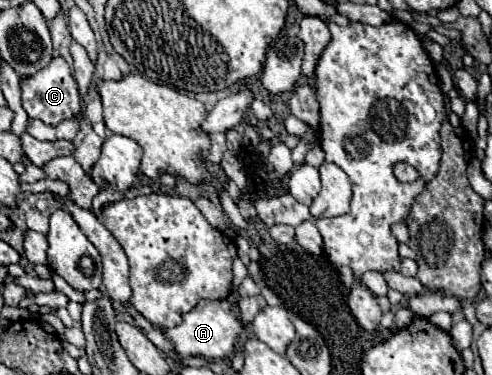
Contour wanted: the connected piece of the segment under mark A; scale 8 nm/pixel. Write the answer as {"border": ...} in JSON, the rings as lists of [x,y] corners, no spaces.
{"border":[[[203,299],[189,313],[183,315],[181,325],[167,329],[165,337],[169,337],[175,343],[175,351],[181,357],[201,355],[205,359],[227,359],[235,353],[235,347],[237,347],[243,331],[245,331],[245,325],[243,325],[239,313],[235,313],[231,309],[231,303],[227,299],[223,299],[223,301]]]}

